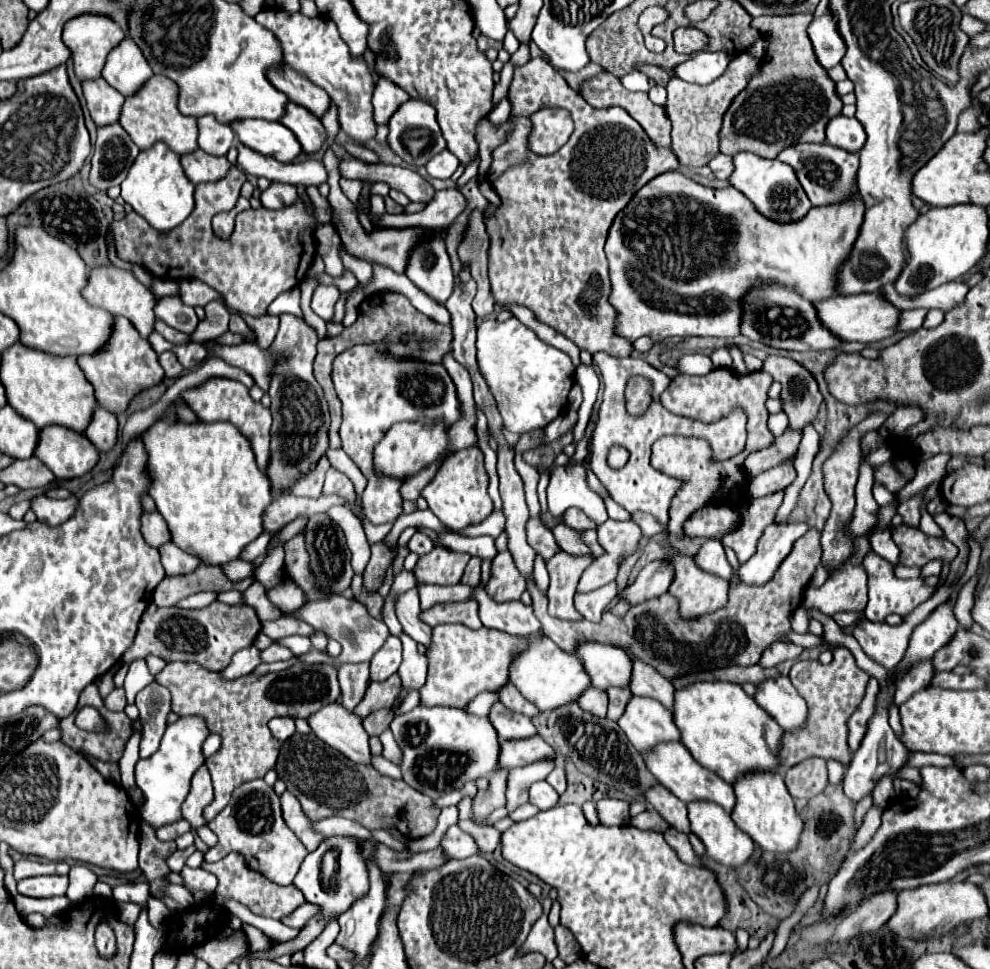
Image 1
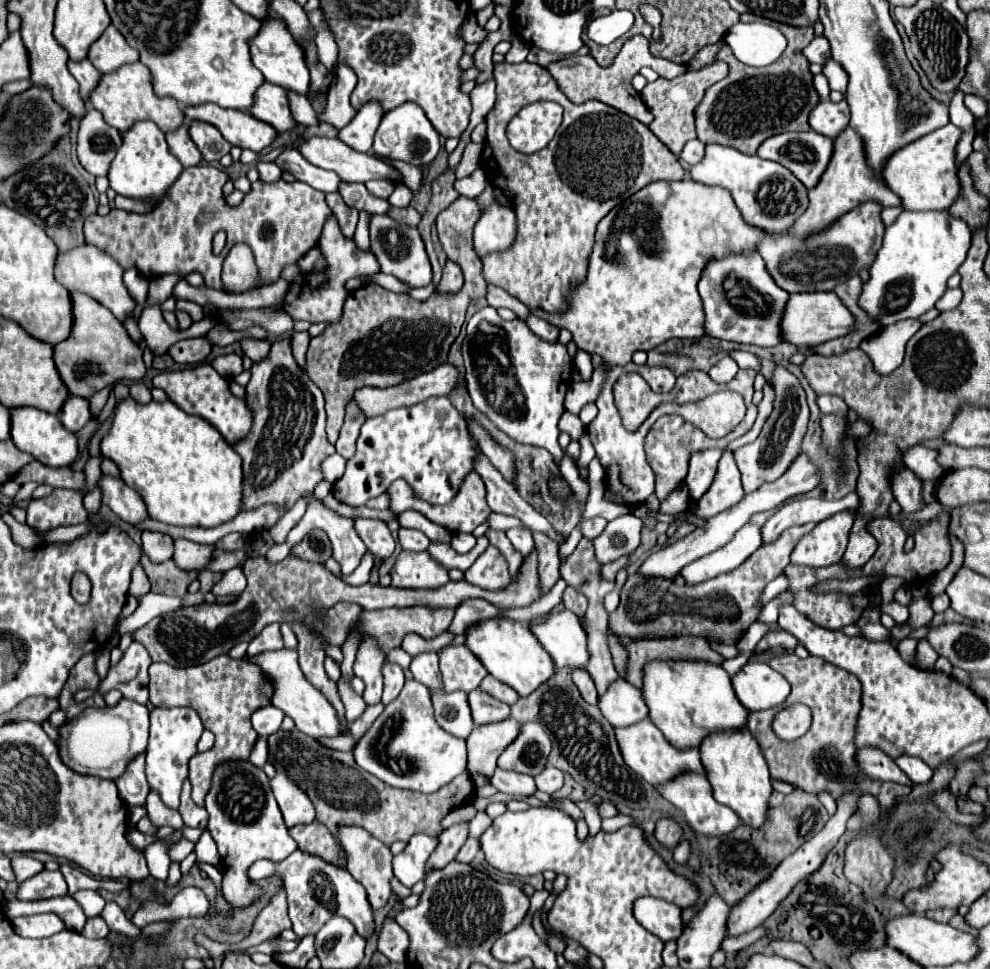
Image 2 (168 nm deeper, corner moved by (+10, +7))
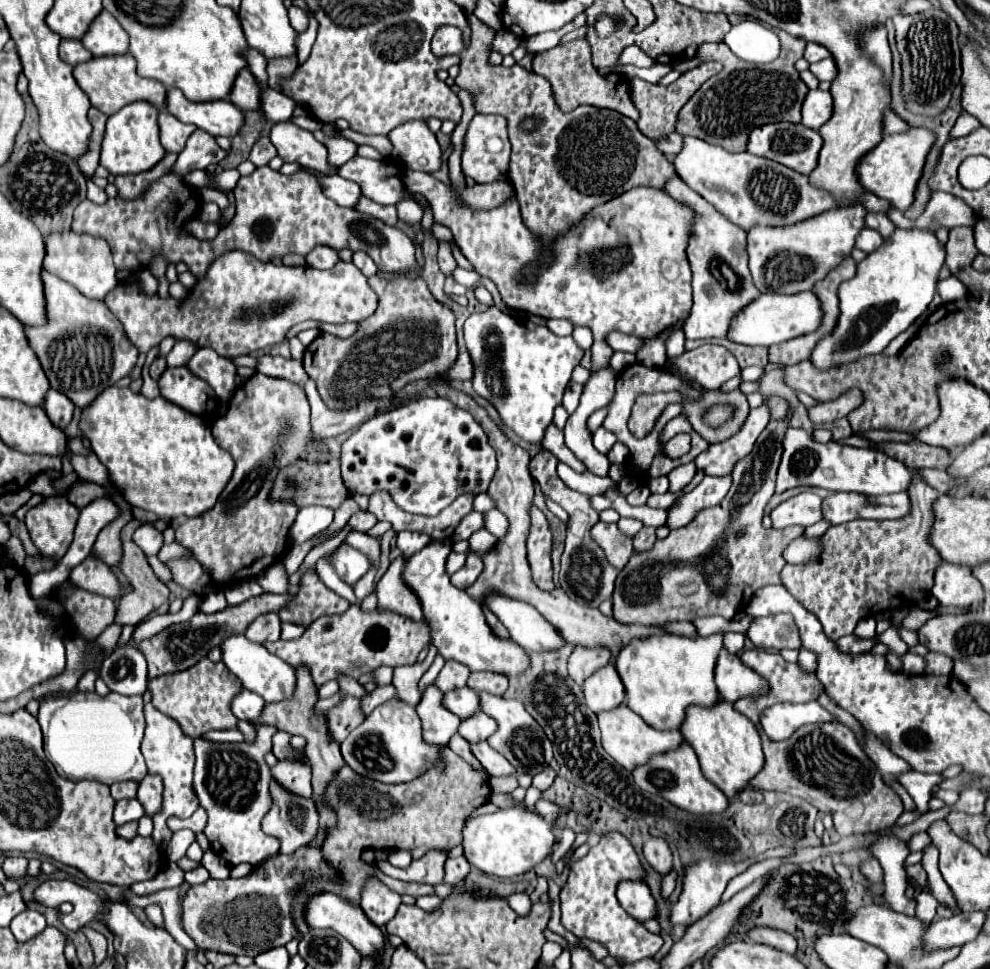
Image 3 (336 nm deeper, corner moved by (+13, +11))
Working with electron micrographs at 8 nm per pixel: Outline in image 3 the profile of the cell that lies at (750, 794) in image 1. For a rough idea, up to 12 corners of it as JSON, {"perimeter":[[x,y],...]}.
{"perimeter":[[725,700],[681,726],[703,776],[737,798],[763,768],[755,724]]}

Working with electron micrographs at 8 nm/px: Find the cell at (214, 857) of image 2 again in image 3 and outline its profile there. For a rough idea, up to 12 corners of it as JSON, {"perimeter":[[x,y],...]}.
{"perimeter":[[211,850],[203,852],[201,864],[213,878],[225,880],[229,866]]}

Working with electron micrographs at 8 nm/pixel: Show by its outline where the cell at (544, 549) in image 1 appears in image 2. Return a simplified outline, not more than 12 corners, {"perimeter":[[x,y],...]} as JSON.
{"perimeter":[[490,514],[488,526],[492,530],[508,530],[522,526],[518,518]]}

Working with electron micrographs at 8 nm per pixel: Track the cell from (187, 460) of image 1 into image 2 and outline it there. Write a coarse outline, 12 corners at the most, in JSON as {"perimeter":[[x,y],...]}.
{"perimeter":[[170,400],[118,402],[100,452],[148,516],[240,512],[242,458]]}

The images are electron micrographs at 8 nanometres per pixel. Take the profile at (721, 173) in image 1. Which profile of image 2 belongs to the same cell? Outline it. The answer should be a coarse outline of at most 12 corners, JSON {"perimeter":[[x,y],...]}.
{"perimeter":[[688,140],[680,158],[688,164],[704,158],[704,144]]}

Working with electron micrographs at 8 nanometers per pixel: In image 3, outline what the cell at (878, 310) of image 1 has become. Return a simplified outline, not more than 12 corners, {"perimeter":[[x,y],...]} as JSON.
{"perimeter":[[815,292],[761,294],[729,340],[773,346],[815,332]]}

